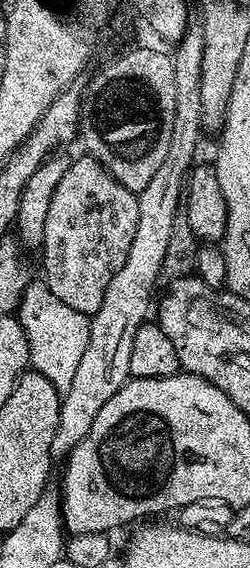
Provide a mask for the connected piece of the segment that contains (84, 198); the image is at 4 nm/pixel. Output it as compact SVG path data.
M82 155L79 161L70 161L64 179L56 183L56 195L52 195L52 203L48 206L48 219L44 222L44 239L40 246L42 252L42 269L46 272L44 283L64 303L64 307L72 307L72 311L80 311L93 315L100 311L100 303L104 303L104 291L108 291L108 283L112 283L112 275L124 267L124 259L128 259L128 251L132 248L132 239L136 235L136 219L138 218L138 194L132 192L124 183L120 183L106 168L89 155Z

